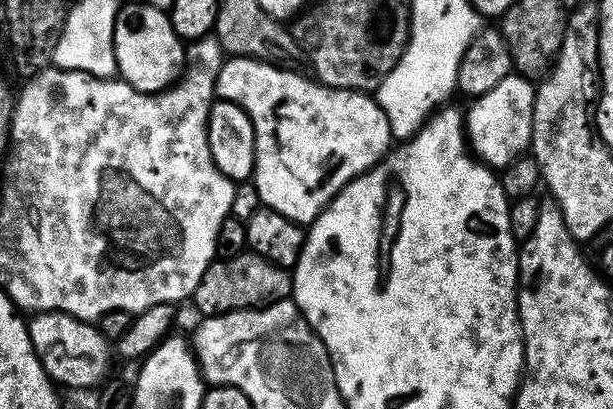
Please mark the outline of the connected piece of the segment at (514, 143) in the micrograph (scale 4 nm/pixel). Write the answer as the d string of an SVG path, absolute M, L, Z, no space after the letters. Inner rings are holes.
M511 72L496 88L484 92L469 103L470 107L465 107L466 140L475 158L491 168L501 168L530 150L535 89L529 77Z

